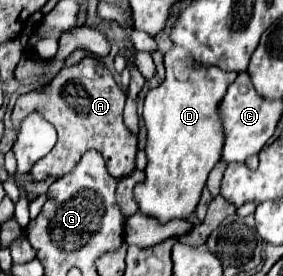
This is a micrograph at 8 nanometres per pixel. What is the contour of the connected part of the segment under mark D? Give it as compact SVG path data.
M173 46L165 54L165 80L145 96L143 122L147 128L147 166L145 180L135 184L133 196L139 212L165 224L173 218L189 218L201 198L201 190L209 172L221 158L223 130L217 116L217 106L225 96L237 72L225 72L217 66L193 66L191 54Z

